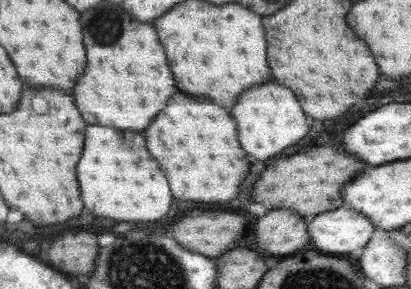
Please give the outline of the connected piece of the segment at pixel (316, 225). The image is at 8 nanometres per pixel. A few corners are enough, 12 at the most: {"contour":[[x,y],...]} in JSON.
{"contour":[[347,205],[309,219],[304,250],[352,253],[376,229]]}

